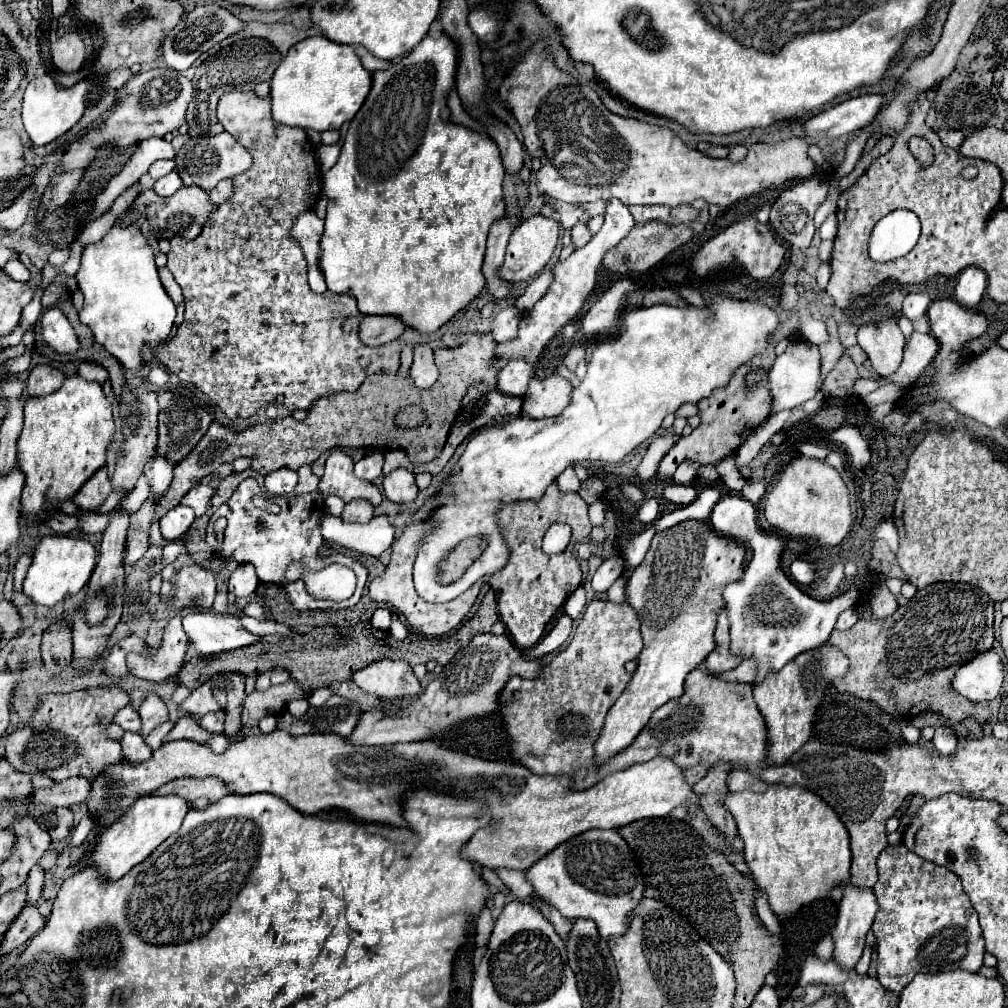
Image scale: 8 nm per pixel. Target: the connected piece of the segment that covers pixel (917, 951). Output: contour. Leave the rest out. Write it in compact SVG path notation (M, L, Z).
M898 844L898 846L888 846L880 856L878 856L878 882L874 886L874 896L878 900L878 912L876 912L876 920L874 920L874 926L872 926L872 932L876 936L876 954L878 954L878 980L880 984L886 988L886 990L892 990L896 994L902 992L904 986L908 986L912 982L912 978L920 972L924 974L938 974L938 972L950 972L950 970L966 970L966 972L978 972L980 966L983 966L984 959L984 938L982 938L982 930L980 930L980 924L978 924L978 914L976 910L972 908L970 904L970 898L966 896L966 892L962 890L962 884L960 884L960 878L950 872L948 868L944 866L938 866L938 864L932 864L932 862L926 862L922 860L920 856L916 856L914 852L910 852L904 844Z

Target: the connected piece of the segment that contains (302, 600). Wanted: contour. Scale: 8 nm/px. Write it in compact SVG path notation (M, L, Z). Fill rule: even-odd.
M296 580L296 582L284 582L284 588L282 588L292 606L296 610L334 610L332 608L332 602L330 600L314 600L308 592L306 592L306 586L304 586L304 580Z

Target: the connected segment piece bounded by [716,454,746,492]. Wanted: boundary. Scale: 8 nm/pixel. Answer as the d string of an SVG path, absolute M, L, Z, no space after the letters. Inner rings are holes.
M730 454L728 458L722 458L720 462L716 462L716 470L718 470L722 482L724 482L730 490L736 490L736 492L742 490L742 486L744 486L746 480L740 476L738 466L736 466L736 458L734 458L732 454Z

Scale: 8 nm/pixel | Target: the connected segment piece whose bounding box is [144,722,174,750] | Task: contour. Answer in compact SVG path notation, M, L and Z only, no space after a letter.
M164 722L164 724L160 724L158 728L154 728L144 740L146 740L146 744L150 746L150 748L160 748L162 746L162 742L164 742L164 738L166 738L166 734L172 730L172 722Z

